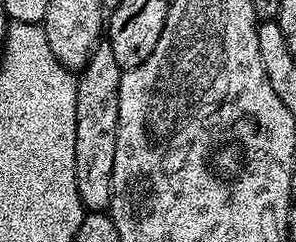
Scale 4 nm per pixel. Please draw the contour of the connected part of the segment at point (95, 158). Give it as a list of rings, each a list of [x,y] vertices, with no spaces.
[[[98,45],[80,72],[77,81],[77,100],[75,101],[75,177],[79,181],[81,204],[86,212],[105,211],[113,199],[113,170],[115,169],[115,145],[119,133],[119,81],[122,67],[115,61],[115,53],[108,45]]]

